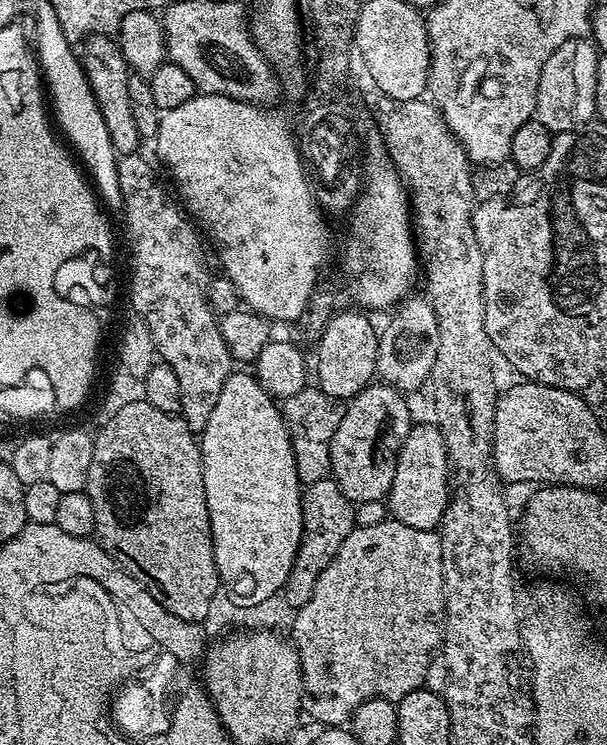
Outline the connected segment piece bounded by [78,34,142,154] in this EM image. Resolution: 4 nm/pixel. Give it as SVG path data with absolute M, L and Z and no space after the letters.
M94 34L87 36L79 45L78 57L84 68L85 76L89 80L90 90L97 100L97 107L102 112L102 119L110 134L110 142L117 154L132 154L142 144L142 138L138 134L138 124L134 122L134 110L132 99L128 93L128 78L130 69L126 58L122 54L119 43L112 36Z

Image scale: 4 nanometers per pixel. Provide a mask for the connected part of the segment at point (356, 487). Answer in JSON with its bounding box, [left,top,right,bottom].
[330,382,414,505]

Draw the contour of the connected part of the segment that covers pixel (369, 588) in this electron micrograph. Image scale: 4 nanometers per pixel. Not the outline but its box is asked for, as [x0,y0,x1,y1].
[290,519,444,726]

